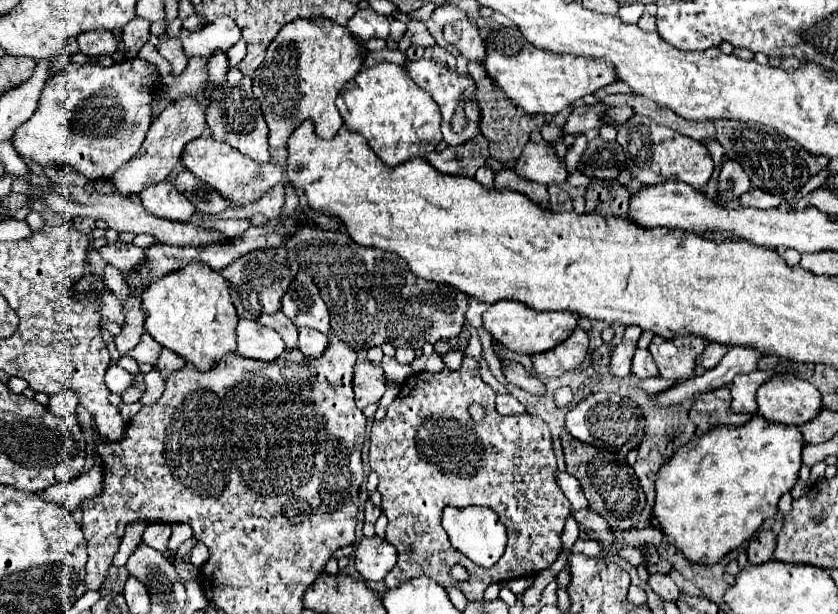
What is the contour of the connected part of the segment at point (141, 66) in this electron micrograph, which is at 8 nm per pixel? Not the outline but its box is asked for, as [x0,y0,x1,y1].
[12,59,158,181]

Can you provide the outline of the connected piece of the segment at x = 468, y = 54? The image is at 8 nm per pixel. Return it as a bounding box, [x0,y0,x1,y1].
[444,21,484,61]

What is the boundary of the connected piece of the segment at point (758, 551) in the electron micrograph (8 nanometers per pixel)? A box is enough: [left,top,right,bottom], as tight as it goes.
[746,529,776,565]

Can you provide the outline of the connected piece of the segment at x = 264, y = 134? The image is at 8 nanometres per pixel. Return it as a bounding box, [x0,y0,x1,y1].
[208,77,270,163]

